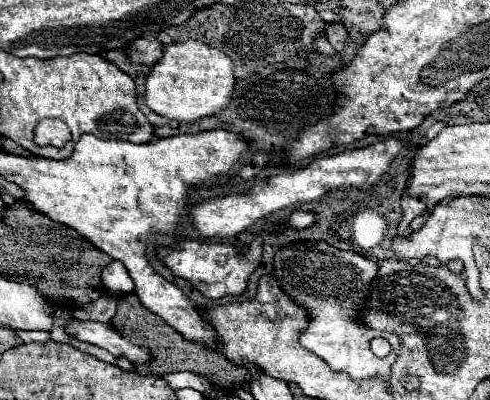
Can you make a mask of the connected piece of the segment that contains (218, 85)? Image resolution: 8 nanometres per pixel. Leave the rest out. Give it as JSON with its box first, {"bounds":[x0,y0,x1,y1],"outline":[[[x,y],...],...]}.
{"bounds":[144,40,234,122],"outline":[[[186,40],[186,42],[172,42],[172,44],[166,44],[162,48],[160,60],[146,74],[144,102],[152,112],[156,112],[160,116],[166,116],[166,118],[172,118],[172,120],[192,122],[192,120],[212,116],[214,112],[222,110],[230,102],[232,90],[234,90],[234,62],[230,58],[226,58],[226,54],[222,54],[216,48],[206,46],[204,42]]]}

